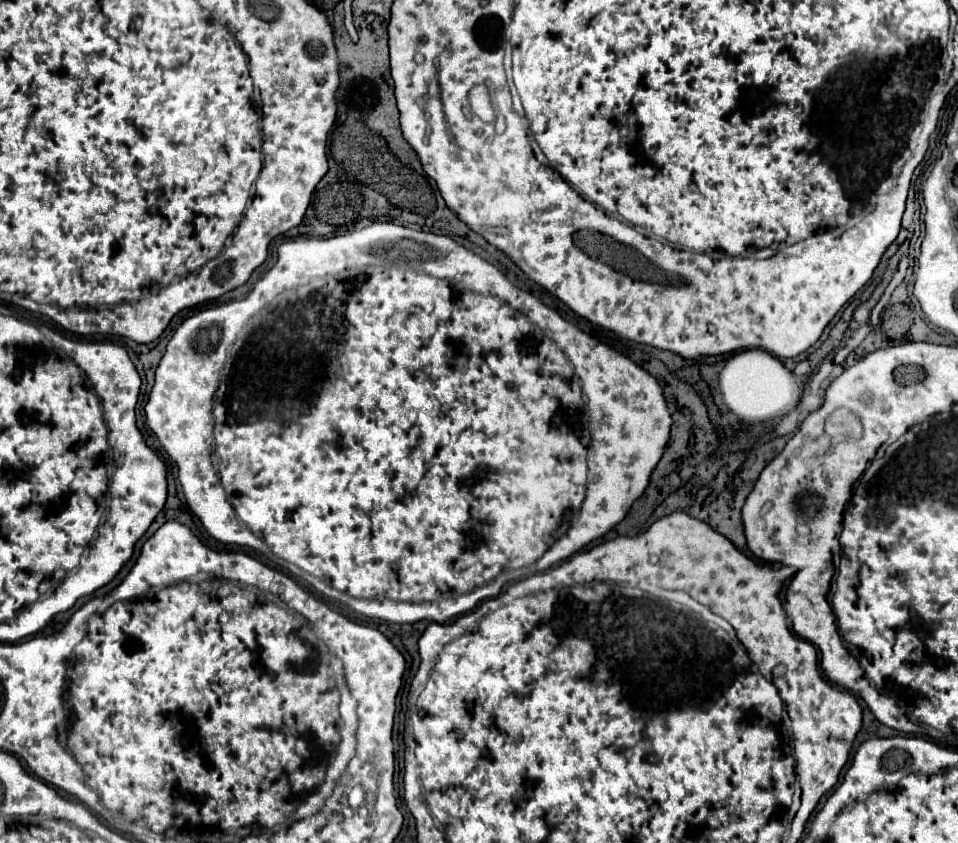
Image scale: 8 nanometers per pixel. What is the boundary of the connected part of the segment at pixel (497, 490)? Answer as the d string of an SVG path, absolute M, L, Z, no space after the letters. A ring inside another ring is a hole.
M304 220L302 223L287 231L280 237L280 242L277 251L277 255L274 255L278 261L276 263L266 263L266 261L258 267L250 276L249 280L241 287L238 287L219 299L213 301L212 307L206 309L190 308L178 313L169 323L165 329L163 336L170 334L171 337L168 347L166 347L166 353L160 361L160 365L155 371L155 382L152 387L152 393L150 393L150 401L146 405L146 419L148 419L148 427L154 431L154 435L158 437L160 445L164 447L164 451L168 453L170 461L178 467L178 479L182 483L182 491L186 495L186 501L188 501L188 507L198 515L198 519L202 521L202 525L206 527L206 531L222 541L222 543L234 543L234 545L242 545L242 547L252 547L252 549L258 549L258 552L266 556L268 559L276 563L278 566L285 568L293 577L300 578L301 580L308 581L320 595L324 595L326 599L330 601L340 601L340 603L346 603L348 607L352 607L356 613L362 613L366 617L376 617L376 619L384 619L384 621L392 621L392 623L418 623L418 621L436 621L436 623L444 623L444 621L450 621L452 617L458 617L466 611L472 611L480 601L484 599L490 599L490 597L496 597L500 595L502 587L510 581L516 581L516 579L522 579L522 577L528 577L528 575L534 575L534 573L540 573L540 571L546 571L550 569L554 563L562 561L562 559L568 559L570 555L574 555L576 551L580 551L582 547L586 547L590 541L606 535L614 525L618 525L624 515L628 513L630 505L644 493L644 489L648 487L648 479L656 467L656 463L660 461L664 449L666 449L666 443L668 443L668 437L670 437L670 425L672 425L672 417L668 413L668 407L666 407L666 401L664 401L664 395L662 395L662 387L658 385L658 381L646 373L640 365L636 365L630 357L618 353L616 349L608 347L606 343L594 339L592 335L580 331L576 325L568 323L566 319L560 317L560 313L555 308L551 308L542 303L539 296L529 291L522 291L518 289L516 285L512 285L494 265L490 265L488 261L480 259L478 255L474 255L472 251L464 249L462 245L454 243L452 239L448 237L442 237L442 235L434 235L434 233L427 233L423 231L414 230L411 228L394 225L394 223L372 223L371 225L364 227L364 229L346 231L346 233L339 233L327 237L327 235L312 235L306 231L304 227ZM214 391L216 391L216 399L218 403L222 403L226 407L226 421L216 425L214 429L214 415L213 399ZM246 525L270 547L266 549L266 545L262 545L262 541L258 541L258 537L254 537L254 533L250 533L250 529L246 529Z

